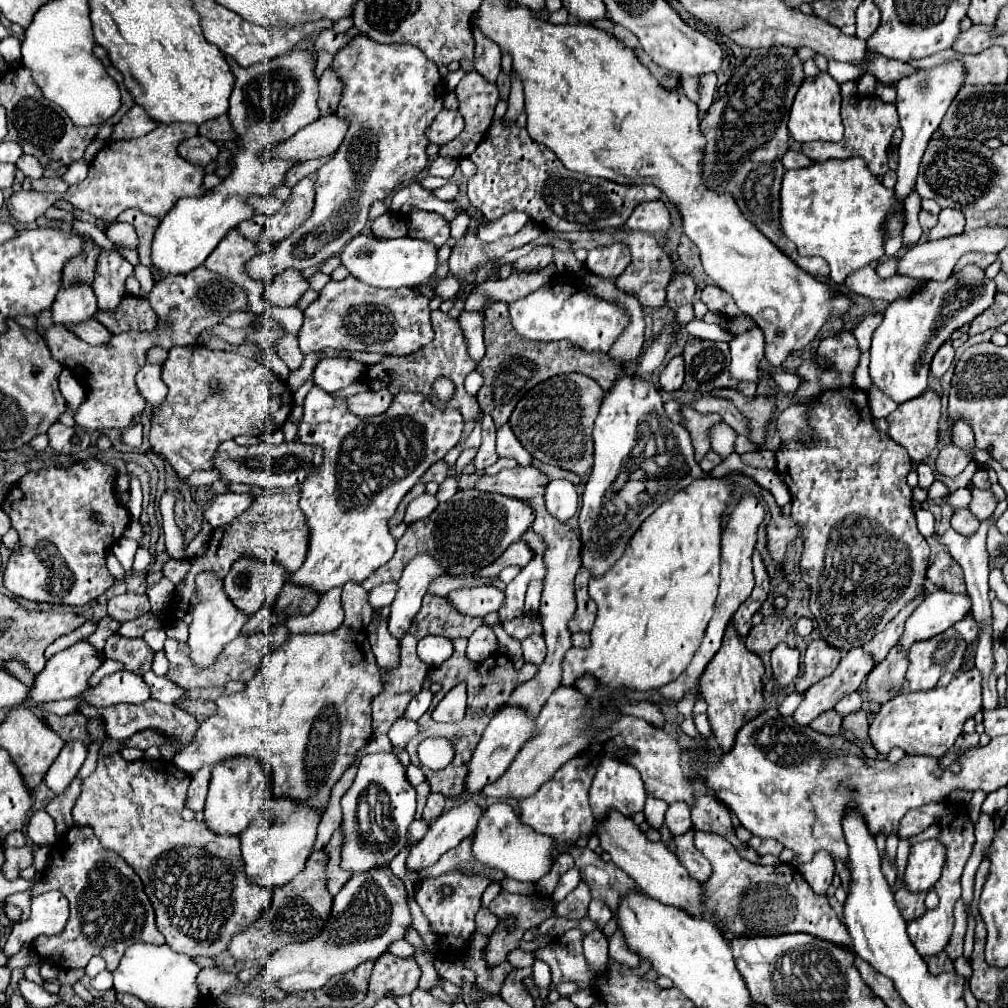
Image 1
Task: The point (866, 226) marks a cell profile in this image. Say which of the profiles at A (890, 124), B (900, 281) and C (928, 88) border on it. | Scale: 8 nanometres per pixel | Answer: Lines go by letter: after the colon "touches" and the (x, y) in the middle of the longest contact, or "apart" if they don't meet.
A: touches (849, 158)
B: touches (855, 269)
C: touches (895, 196)

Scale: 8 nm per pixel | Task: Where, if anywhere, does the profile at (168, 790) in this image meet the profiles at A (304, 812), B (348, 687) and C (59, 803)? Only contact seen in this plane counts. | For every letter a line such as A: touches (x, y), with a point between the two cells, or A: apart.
A: touches (244, 871)
B: touches (180, 768)
C: touches (75, 802)

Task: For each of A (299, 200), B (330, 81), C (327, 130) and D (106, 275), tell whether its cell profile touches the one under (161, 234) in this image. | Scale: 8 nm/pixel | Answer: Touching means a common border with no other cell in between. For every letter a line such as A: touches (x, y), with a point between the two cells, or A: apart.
A: touches (245, 220)
B: touches (319, 97)
C: touches (295, 132)
D: apart

